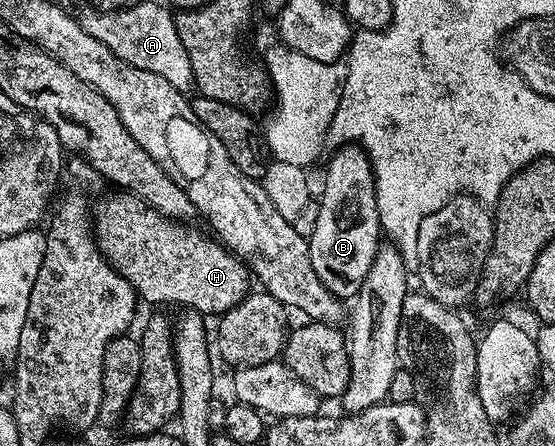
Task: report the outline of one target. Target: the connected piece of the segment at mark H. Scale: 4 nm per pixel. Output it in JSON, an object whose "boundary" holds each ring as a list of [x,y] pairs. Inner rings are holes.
{"boundary":[[[118,191],[118,196],[109,196],[105,205],[95,212],[95,235],[97,248],[113,269],[127,282],[142,301],[149,304],[183,304],[183,308],[201,313],[206,318],[220,318],[237,308],[251,291],[251,273],[245,261],[233,255],[224,244],[212,235],[200,232],[197,228],[188,228],[188,223],[169,219],[145,200],[132,192]]]}

